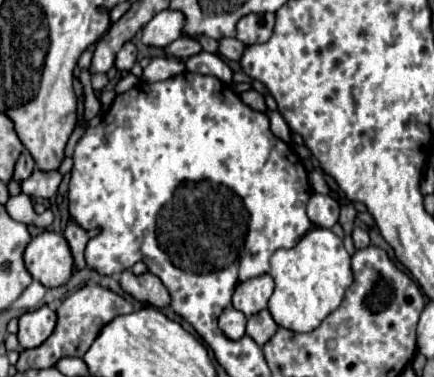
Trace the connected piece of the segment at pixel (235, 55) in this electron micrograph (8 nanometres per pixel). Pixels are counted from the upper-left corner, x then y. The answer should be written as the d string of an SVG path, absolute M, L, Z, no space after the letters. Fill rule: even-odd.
M221 39L219 41L219 53L229 59L229 61L239 61L241 55L245 53L247 45L241 43L239 39Z

